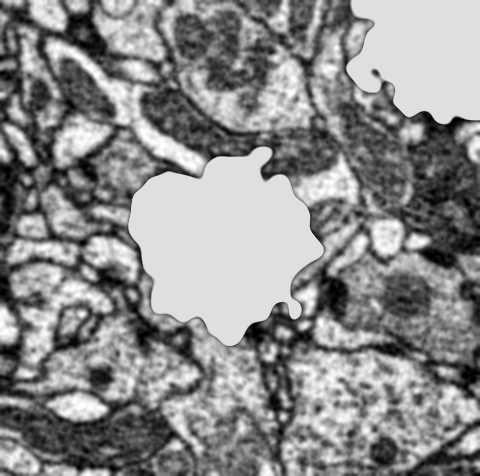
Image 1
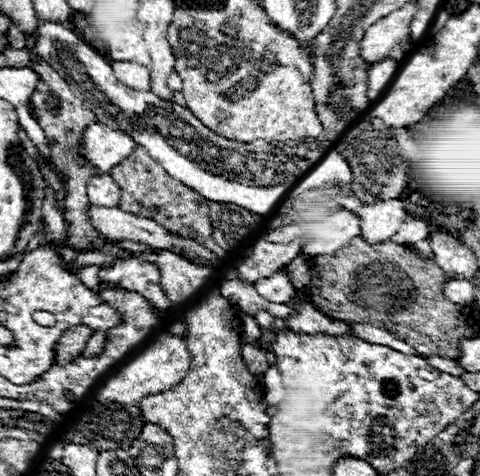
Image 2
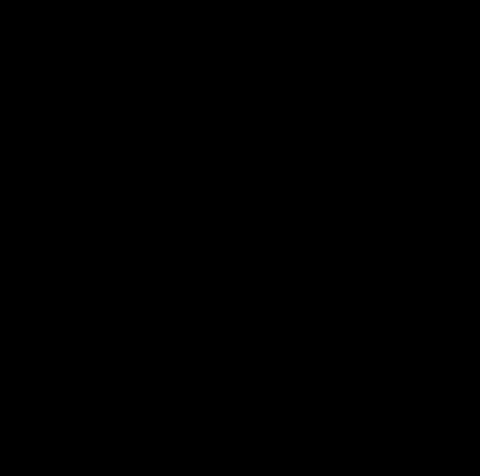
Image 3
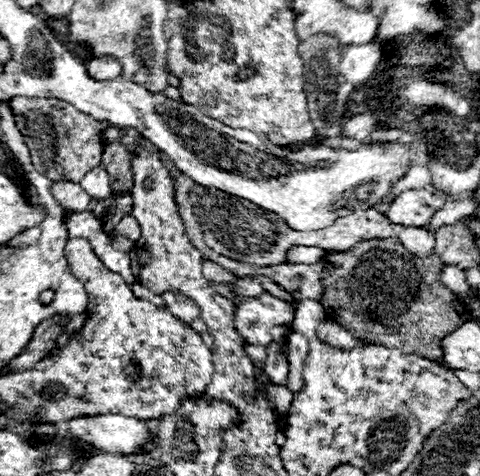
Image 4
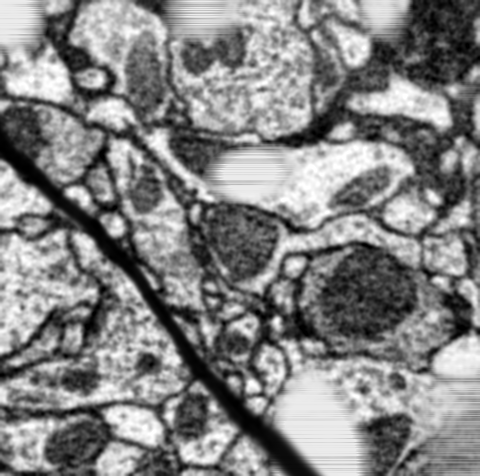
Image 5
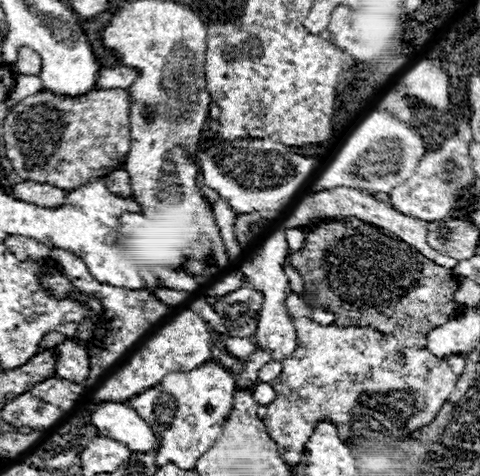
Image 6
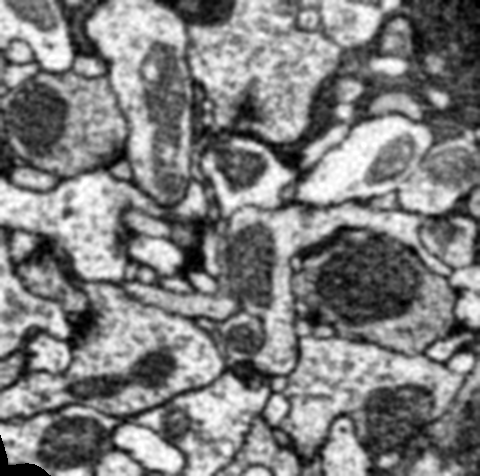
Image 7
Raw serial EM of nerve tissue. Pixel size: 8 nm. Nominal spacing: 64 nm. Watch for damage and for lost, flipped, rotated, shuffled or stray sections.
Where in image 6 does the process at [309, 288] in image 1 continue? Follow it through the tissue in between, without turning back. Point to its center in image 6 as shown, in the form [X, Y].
[239, 311]

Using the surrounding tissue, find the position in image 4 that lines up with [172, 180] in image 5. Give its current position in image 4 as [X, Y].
[173, 159]

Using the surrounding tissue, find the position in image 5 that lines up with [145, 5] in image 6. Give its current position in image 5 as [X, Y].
[108, 8]

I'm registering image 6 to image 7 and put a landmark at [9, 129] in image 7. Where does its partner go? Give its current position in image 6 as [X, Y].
[9, 142]

